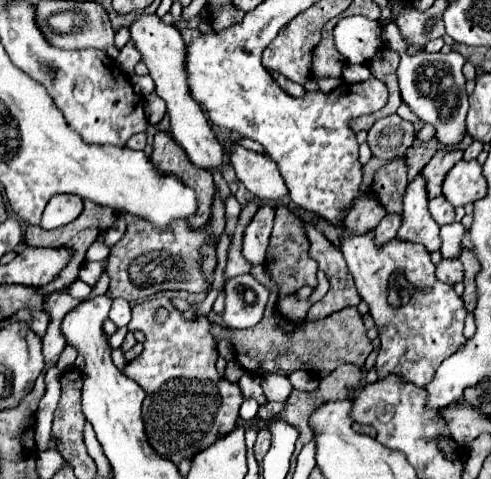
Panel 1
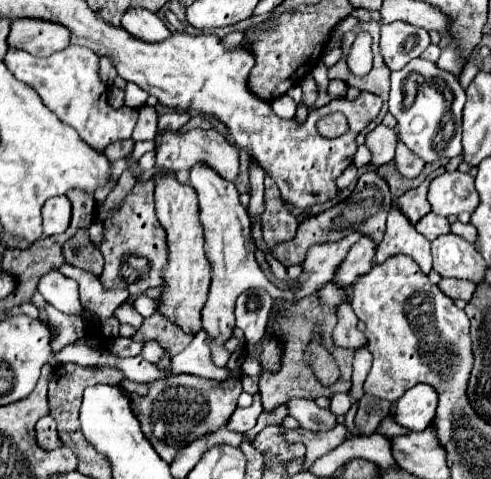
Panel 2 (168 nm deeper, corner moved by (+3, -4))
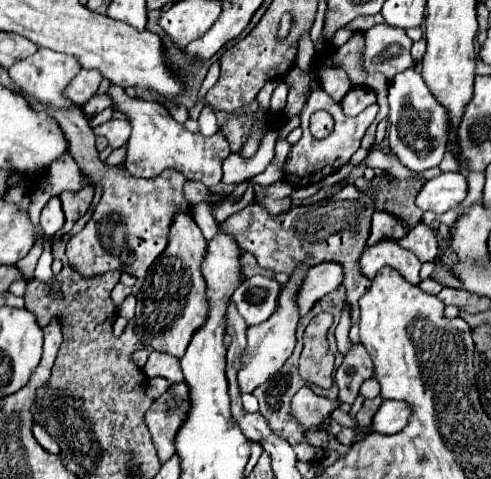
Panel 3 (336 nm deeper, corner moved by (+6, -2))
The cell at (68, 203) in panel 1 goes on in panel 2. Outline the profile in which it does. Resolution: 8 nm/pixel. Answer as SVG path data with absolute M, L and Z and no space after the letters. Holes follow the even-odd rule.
M54 196L52 200L46 200L42 208L42 216L44 216L46 236L64 232L70 224L70 200L66 196Z

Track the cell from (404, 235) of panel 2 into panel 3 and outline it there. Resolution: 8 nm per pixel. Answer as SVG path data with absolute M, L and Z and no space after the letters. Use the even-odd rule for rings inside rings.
M377 242L377 246L369 246L363 252L361 272L367 278L373 278L383 266L393 266L411 284L421 282L419 278L421 260L417 260L417 256L411 250L405 250L403 246L399 246L399 242Z

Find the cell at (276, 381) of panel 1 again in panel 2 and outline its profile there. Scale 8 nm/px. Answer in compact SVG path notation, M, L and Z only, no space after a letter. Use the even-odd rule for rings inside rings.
M292 398L288 400L288 410L290 410L290 416L294 416L302 424L304 430L324 432L336 426L336 416L330 410L320 408L314 400Z

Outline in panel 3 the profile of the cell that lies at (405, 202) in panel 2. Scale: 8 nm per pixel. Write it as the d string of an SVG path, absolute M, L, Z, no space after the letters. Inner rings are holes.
M375 212L373 214L373 226L371 226L371 236L369 236L369 246L383 240L383 238L393 238L399 240L403 238L405 226L401 226L401 222L397 222L397 218L389 218L389 214L385 212Z

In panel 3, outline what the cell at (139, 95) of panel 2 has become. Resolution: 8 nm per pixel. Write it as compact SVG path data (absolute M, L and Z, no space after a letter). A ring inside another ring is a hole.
M95 94L95 96L83 106L85 118L93 118L97 112L101 112L103 108L107 108L109 104L111 104L111 98L107 98L107 94Z

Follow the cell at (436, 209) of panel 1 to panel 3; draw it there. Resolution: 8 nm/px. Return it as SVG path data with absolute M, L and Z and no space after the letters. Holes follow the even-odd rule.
M423 222L413 226L413 230L409 230L407 236L401 238L399 244L403 248L413 250L421 262L433 260L435 254L439 252L439 242L437 242L435 230L431 226L427 226L427 224L423 224Z

